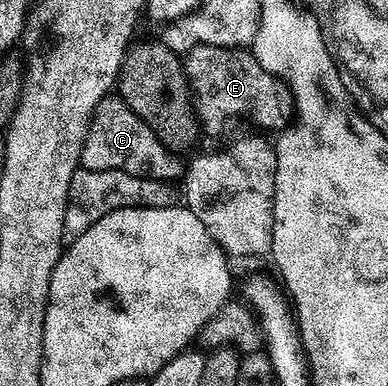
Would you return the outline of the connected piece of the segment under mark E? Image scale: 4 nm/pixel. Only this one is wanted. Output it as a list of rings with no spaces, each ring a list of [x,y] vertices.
[[[200,45],[184,54],[183,64],[193,92],[193,107],[204,136],[217,137],[240,125],[254,125],[257,131],[270,129],[273,135],[288,130],[295,121],[293,96],[280,77],[272,77],[248,48],[227,49]]]

